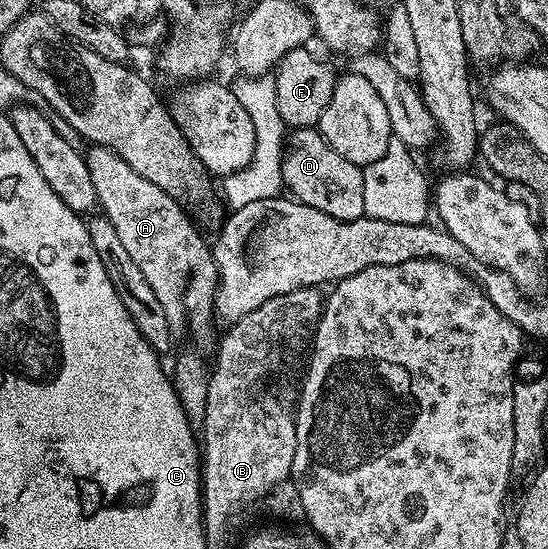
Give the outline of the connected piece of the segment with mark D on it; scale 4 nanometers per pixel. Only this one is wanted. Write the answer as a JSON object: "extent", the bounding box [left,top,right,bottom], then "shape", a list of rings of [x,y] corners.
{"extent":[282,127,366,220],"shape":[[[317,127],[295,128],[289,133],[288,139],[285,141],[285,152],[282,155],[282,182],[285,191],[293,199],[298,200],[301,204],[312,206],[316,210],[324,210],[324,214],[337,220],[359,220],[360,217],[366,215],[362,168],[348,162],[340,154],[336,154],[336,150],[332,150],[332,146],[328,146],[328,142]]]}

